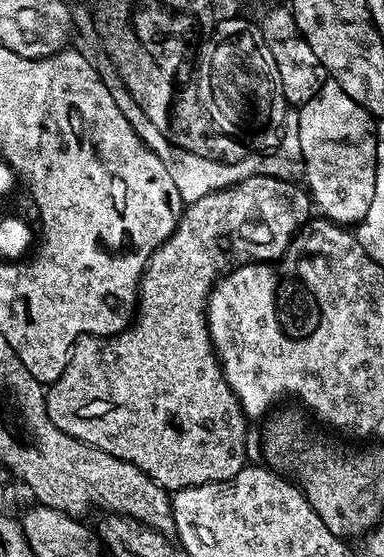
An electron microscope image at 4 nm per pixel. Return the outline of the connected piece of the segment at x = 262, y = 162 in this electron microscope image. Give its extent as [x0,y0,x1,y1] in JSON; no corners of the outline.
[130,118,302,205]

